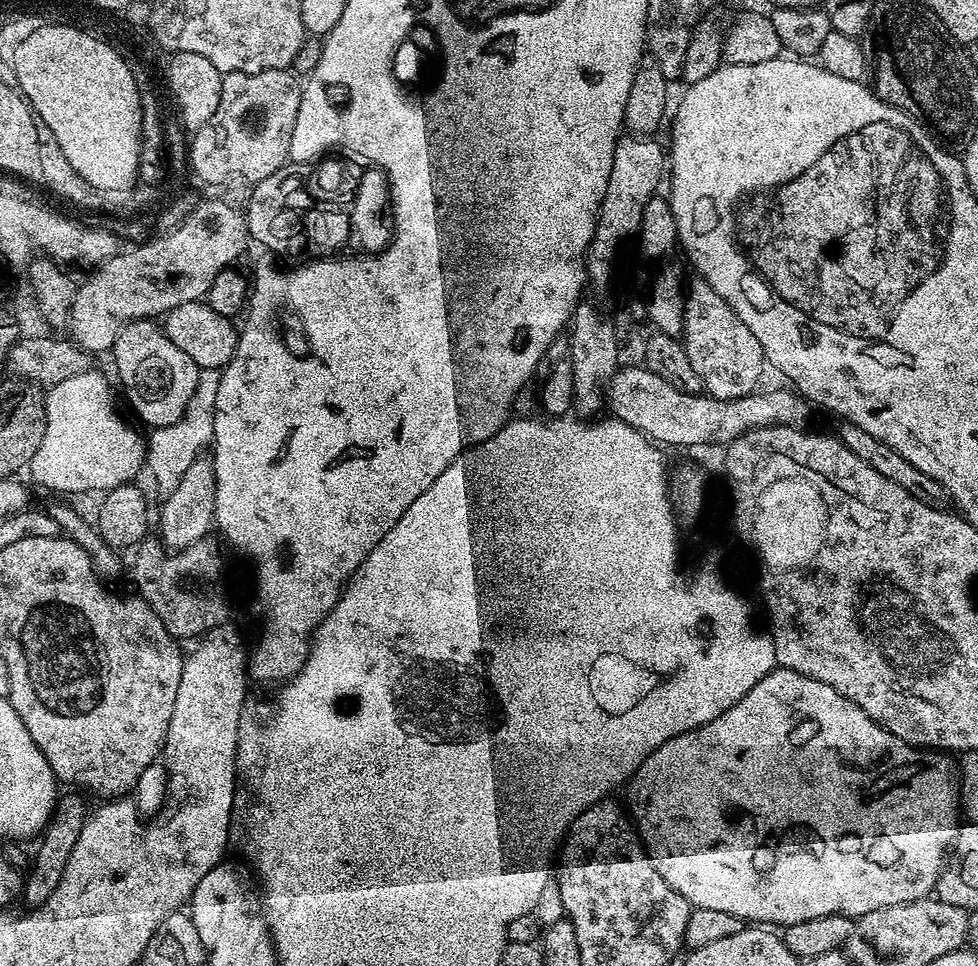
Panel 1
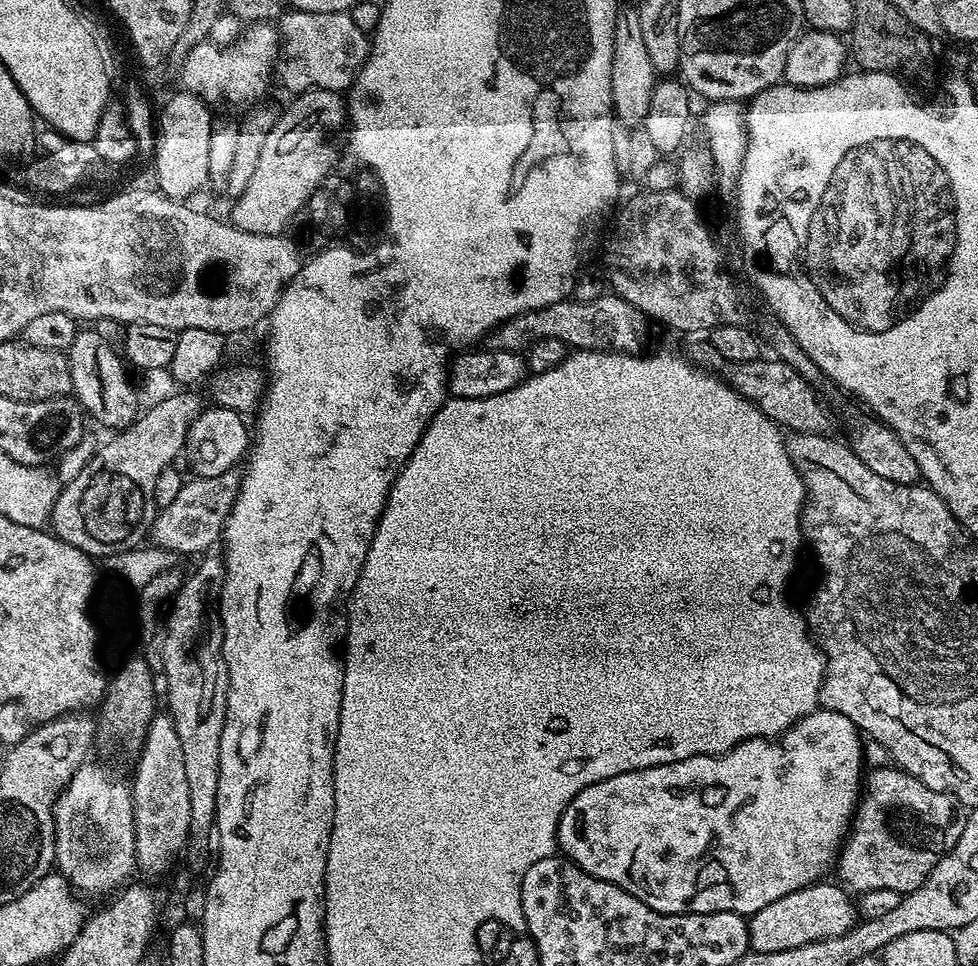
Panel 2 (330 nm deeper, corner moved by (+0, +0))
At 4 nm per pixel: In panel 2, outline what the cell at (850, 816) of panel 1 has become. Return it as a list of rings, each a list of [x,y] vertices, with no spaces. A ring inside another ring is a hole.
[[[820,706],[809,716],[797,720],[779,738],[755,736],[753,740],[744,740],[718,756],[695,756],[626,774],[614,774],[614,778],[606,778],[602,782],[594,782],[594,786],[586,786],[586,790],[582,790],[568,803],[556,831],[559,851],[579,868],[586,870],[586,874],[602,878],[602,882],[610,882],[634,894],[639,900],[646,902],[650,910],[679,916],[687,912],[733,912],[747,918],[762,910],[762,906],[770,906],[770,902],[778,902],[778,898],[794,894],[794,890],[809,888],[811,884],[823,881],[827,877],[824,875],[835,865],[862,795],[860,763],[864,760],[864,752],[860,749],[860,740],[862,741],[861,733],[854,722],[850,722],[850,718]]]

